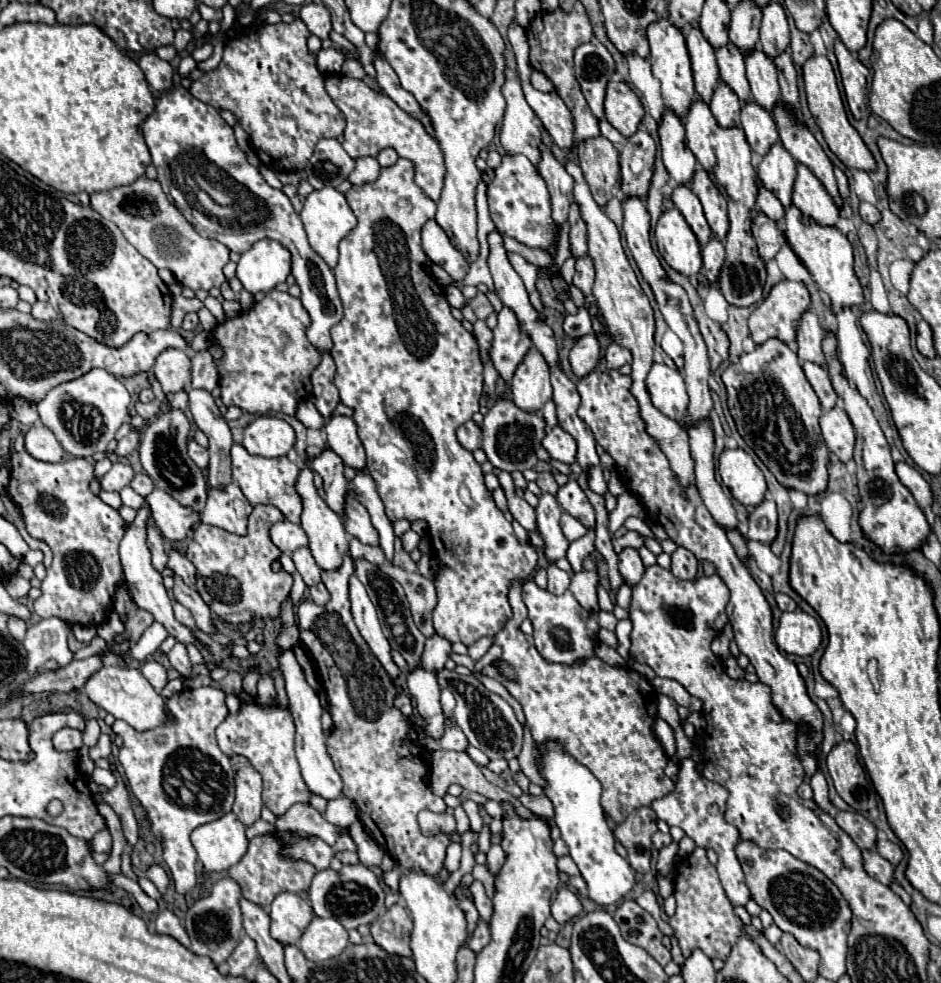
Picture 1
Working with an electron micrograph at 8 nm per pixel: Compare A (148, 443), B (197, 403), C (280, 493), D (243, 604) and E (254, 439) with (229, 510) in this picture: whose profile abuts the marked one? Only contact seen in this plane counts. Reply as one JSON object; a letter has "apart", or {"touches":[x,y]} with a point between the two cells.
{"A":{"touches":[206,499]},"B":{"touches":[221,488]},"C":{"touches":[243,493]},"D":{"touches":[228,530]},"E":"apart"}

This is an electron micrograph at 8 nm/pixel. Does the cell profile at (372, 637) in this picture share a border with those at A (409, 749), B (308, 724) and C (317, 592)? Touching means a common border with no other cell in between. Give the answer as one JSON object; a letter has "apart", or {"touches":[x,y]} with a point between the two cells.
{"A":{"touches":[363,637]},"B":"apart","C":"apart"}

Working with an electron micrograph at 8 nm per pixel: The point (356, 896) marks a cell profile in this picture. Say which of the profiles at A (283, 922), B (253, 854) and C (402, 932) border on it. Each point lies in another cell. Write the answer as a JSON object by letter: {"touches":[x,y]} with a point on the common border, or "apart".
{"A":{"touches":[311,907]},"B":{"touches":[311,881]},"C":{"touches":[379,915]}}

